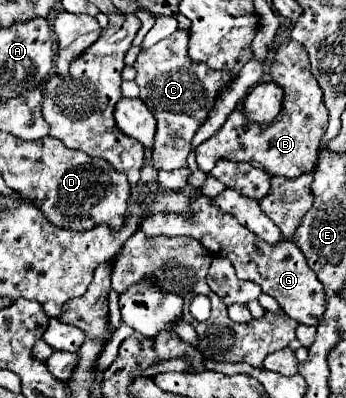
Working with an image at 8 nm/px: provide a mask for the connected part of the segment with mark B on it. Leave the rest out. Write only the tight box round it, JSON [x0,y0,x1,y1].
[196,42,328,178]

